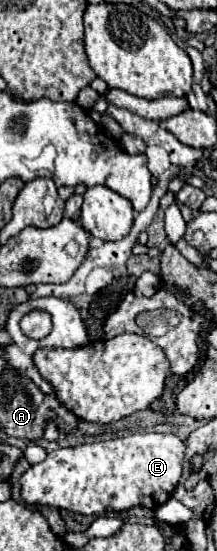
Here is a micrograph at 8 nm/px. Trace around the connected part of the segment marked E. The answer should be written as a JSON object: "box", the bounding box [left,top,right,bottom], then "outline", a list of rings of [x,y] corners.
{"box":[20,433,186,515],"outline":[[[130,433],[124,437],[94,441],[76,447],[60,447],[48,453],[42,463],[30,465],[30,469],[20,477],[20,493],[28,507],[54,507],[66,509],[80,515],[104,515],[106,509],[126,511],[134,505],[144,505],[148,509],[162,507],[174,493],[184,467],[186,443],[174,433]]]}

